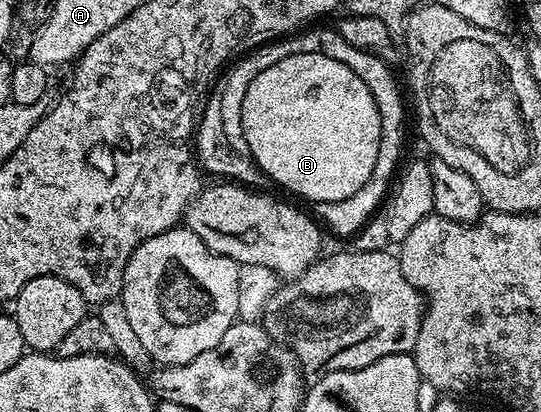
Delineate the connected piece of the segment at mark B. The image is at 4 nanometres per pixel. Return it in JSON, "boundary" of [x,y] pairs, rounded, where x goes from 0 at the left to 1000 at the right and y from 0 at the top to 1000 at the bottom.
{"boundary":[[[547,129],[530,143],[516,143],[508,163],[494,163],[481,182],[471,182],[464,192],[464,211],[457,211],[457,231],[449,240],[449,279],[445,296],[453,311],[453,335],[460,359],[458,379],[497,430],[499,442],[514,444],[527,459],[536,459],[542,468],[551,468],[556,478],[566,478],[571,493],[590,488],[625,488],[641,483],[686,434],[686,415],[693,415],[693,386],[701,386],[701,337],[704,335],[704,291],[701,289],[701,260],[693,260],[693,240],[686,240],[686,221],[678,221],[678,201],[649,172],[627,143],[612,143],[595,129]]]}

